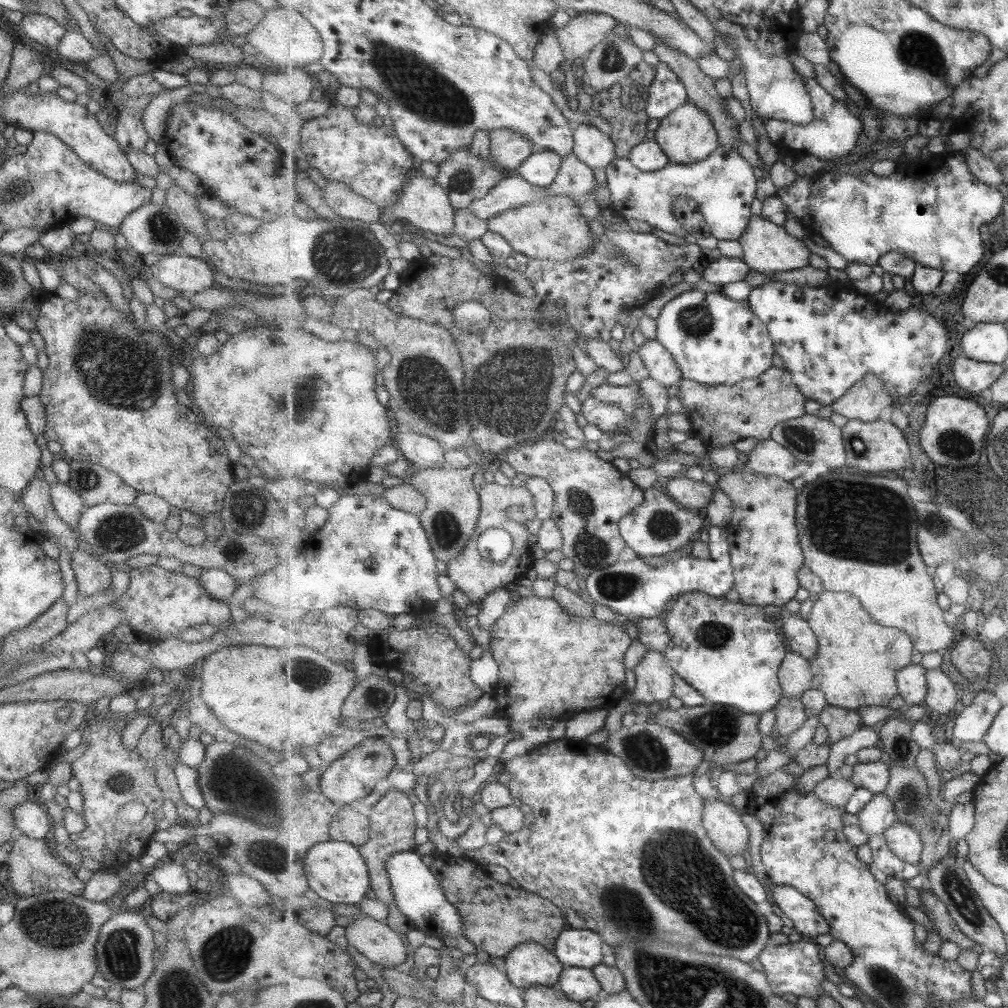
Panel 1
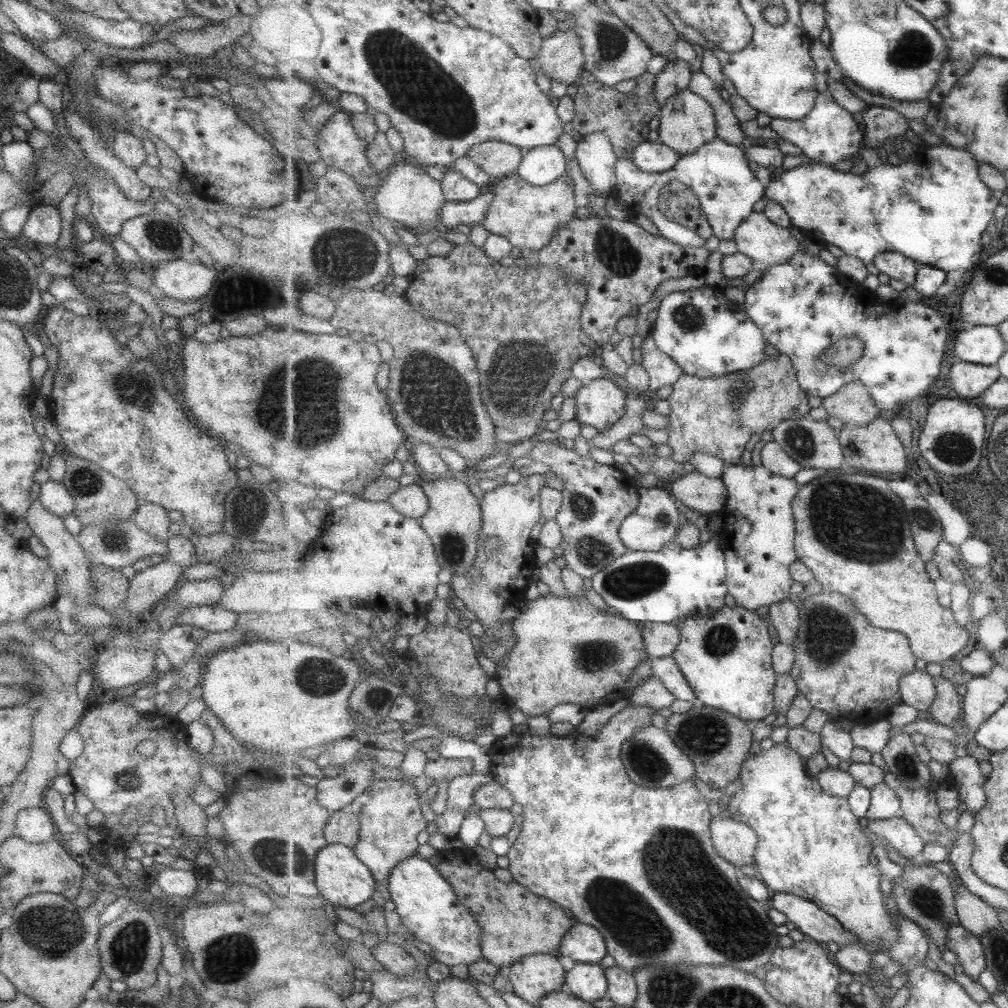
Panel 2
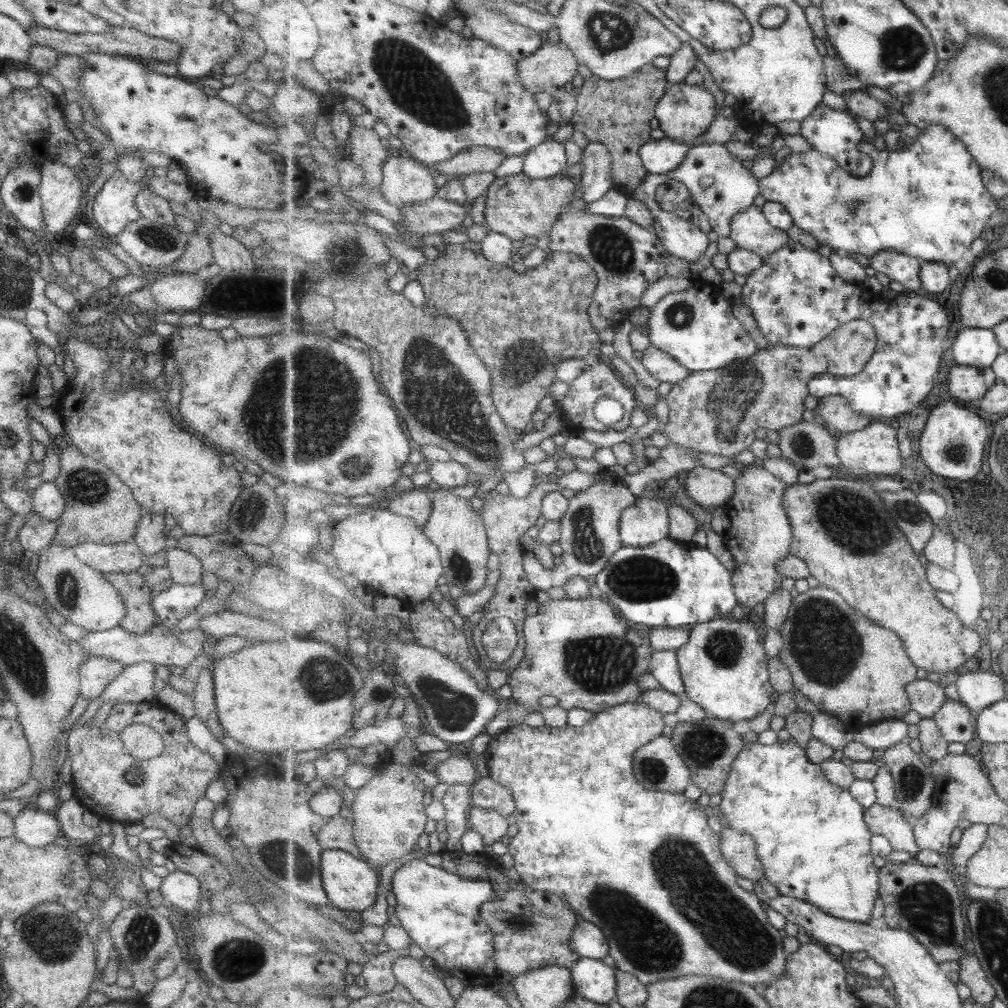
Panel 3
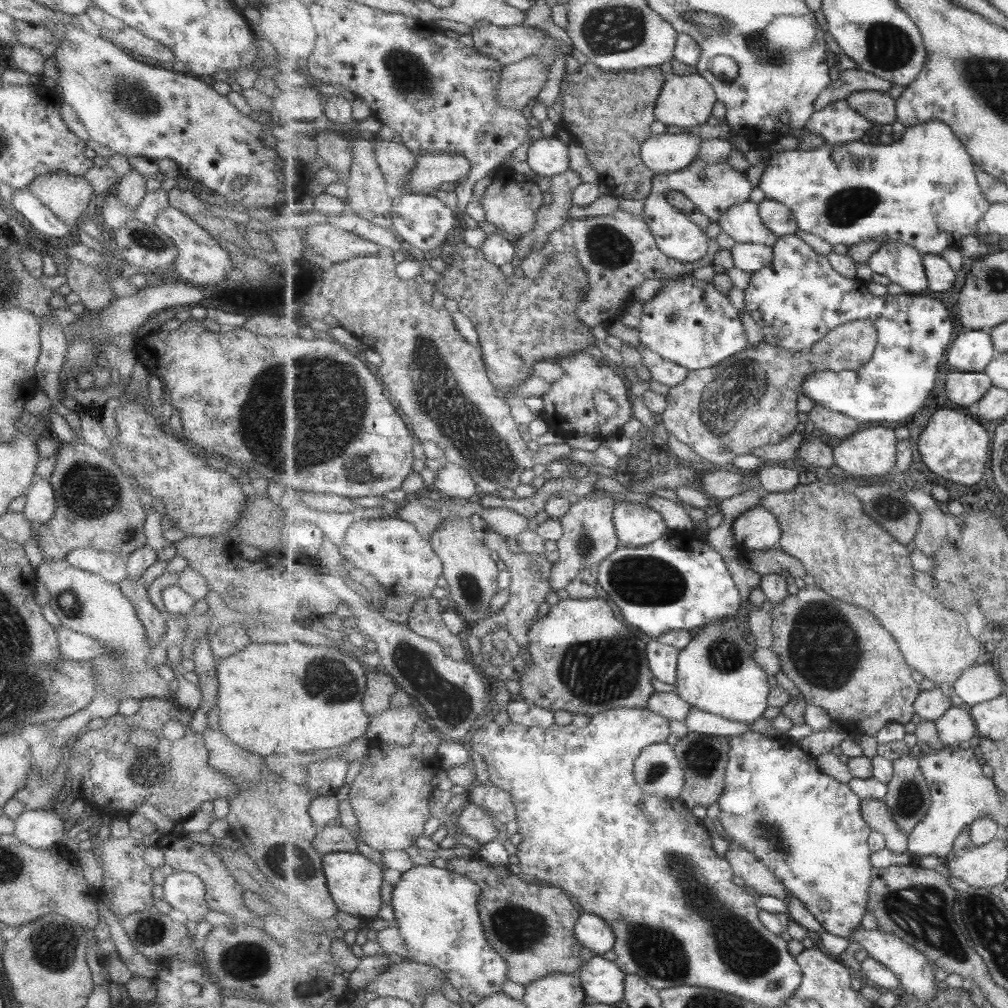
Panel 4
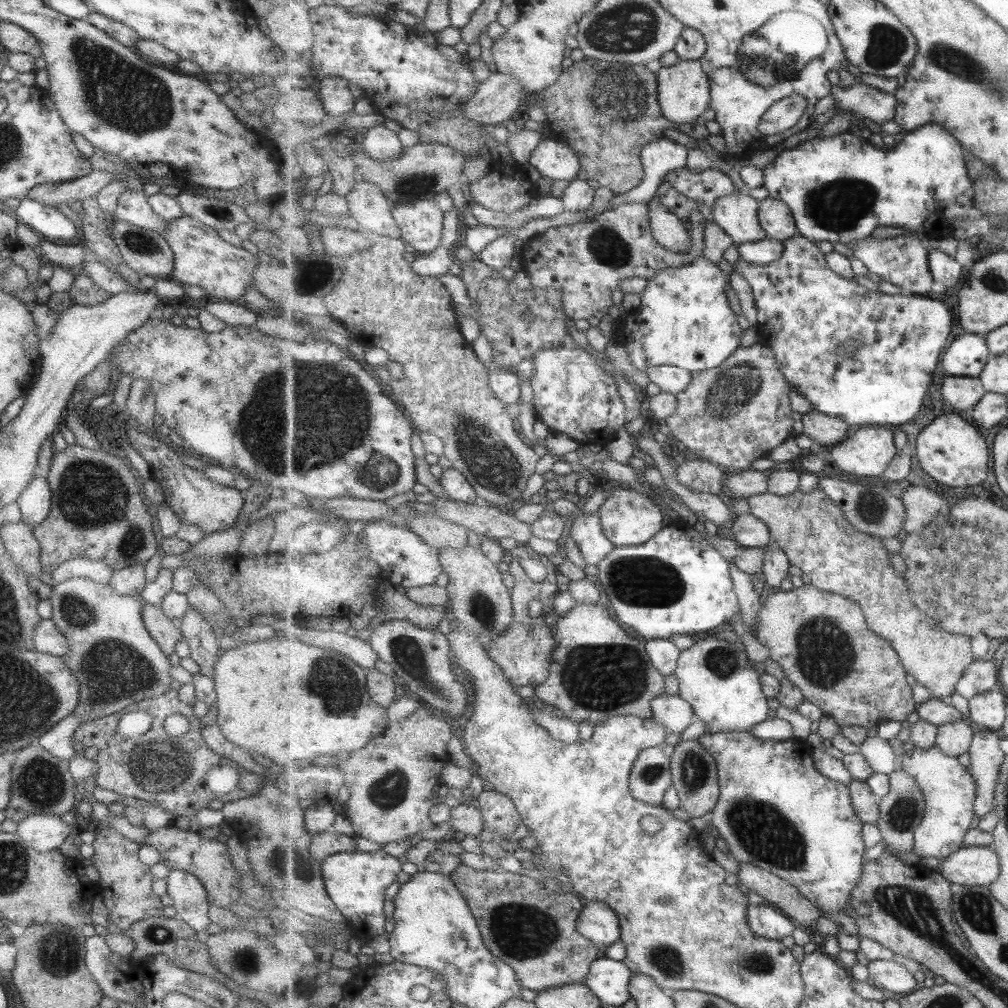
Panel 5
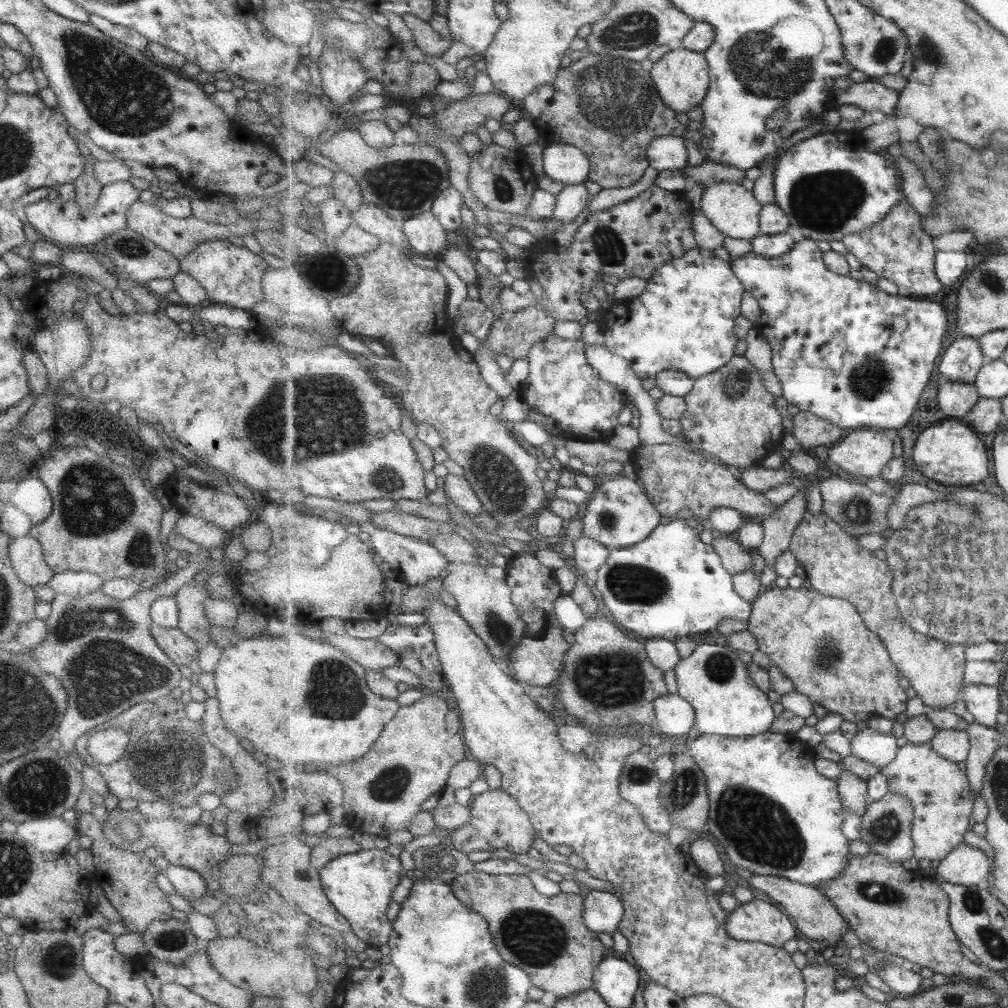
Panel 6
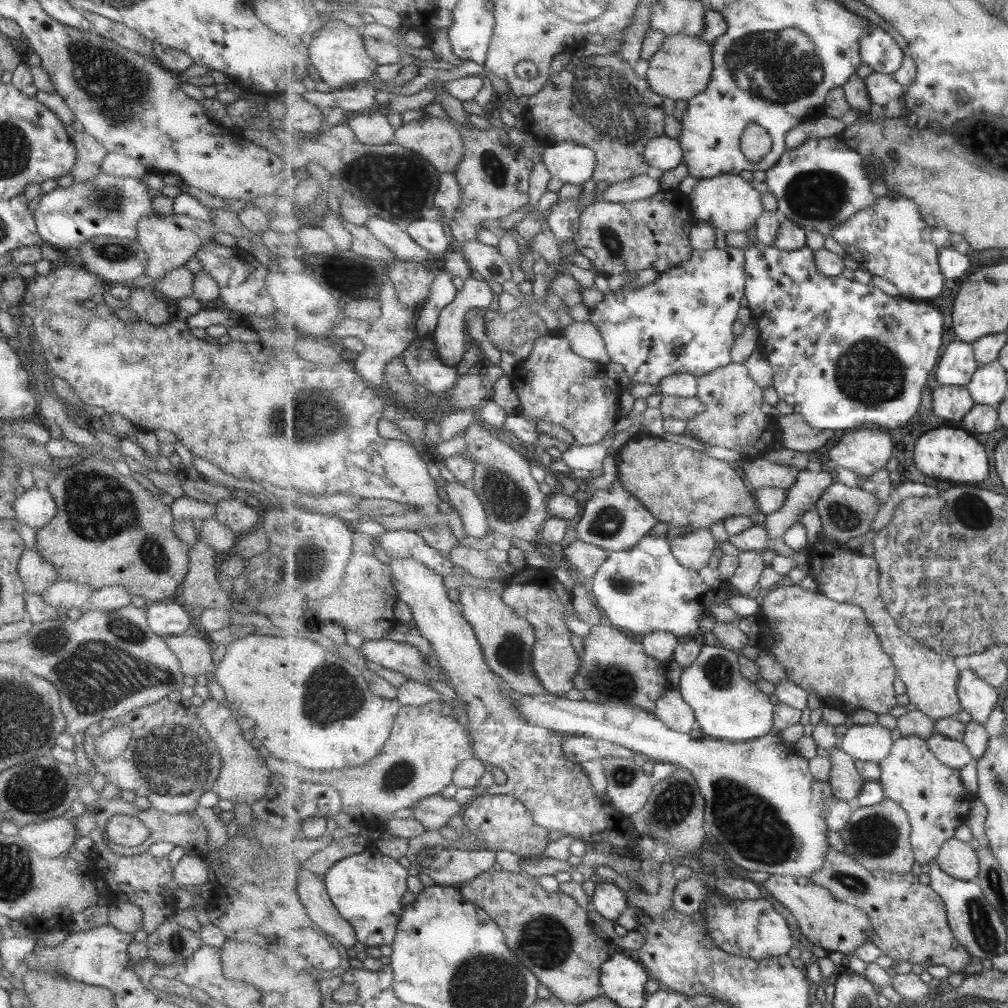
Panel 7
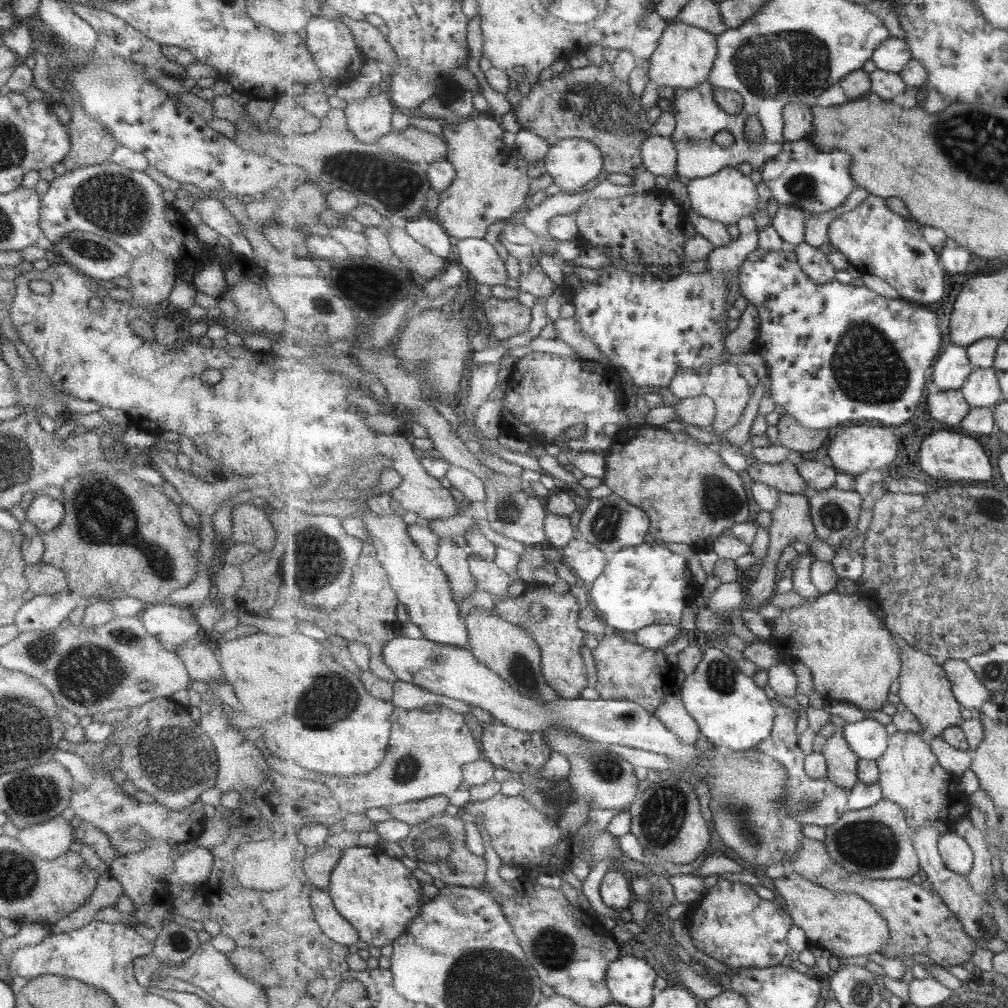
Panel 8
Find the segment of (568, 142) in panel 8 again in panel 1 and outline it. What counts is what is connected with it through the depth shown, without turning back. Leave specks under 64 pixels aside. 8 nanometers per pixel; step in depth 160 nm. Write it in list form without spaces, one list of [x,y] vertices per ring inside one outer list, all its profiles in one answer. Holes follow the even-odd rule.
[[[545,149],[527,158],[527,161],[515,173],[529,182],[531,186],[547,188],[556,183],[563,160],[564,157],[556,151]]]

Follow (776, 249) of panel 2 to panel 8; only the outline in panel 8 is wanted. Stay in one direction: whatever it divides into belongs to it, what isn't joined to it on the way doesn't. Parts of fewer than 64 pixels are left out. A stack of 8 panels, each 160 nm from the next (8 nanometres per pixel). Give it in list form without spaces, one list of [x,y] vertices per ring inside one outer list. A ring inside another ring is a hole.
[[[731,167],[708,178],[693,179],[687,186],[692,209],[704,218],[718,220],[726,225],[739,223],[742,218],[753,214],[760,203],[758,184],[753,182],[750,176],[745,176]]]

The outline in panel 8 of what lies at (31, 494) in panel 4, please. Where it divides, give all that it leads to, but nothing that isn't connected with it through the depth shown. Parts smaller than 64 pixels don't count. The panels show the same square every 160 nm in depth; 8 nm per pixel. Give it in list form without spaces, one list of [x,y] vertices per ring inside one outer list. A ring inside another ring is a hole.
[[[37,492],[29,502],[24,511],[25,518],[39,532],[45,532],[55,528],[63,516],[63,505],[61,501]]]

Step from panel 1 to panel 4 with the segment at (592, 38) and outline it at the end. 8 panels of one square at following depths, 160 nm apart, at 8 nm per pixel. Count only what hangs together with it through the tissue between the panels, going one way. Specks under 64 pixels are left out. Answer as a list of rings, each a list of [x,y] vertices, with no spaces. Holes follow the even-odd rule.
[[[537,57],[505,66],[498,88],[500,105],[518,109],[529,106],[531,100],[541,94],[549,74],[549,65]]]

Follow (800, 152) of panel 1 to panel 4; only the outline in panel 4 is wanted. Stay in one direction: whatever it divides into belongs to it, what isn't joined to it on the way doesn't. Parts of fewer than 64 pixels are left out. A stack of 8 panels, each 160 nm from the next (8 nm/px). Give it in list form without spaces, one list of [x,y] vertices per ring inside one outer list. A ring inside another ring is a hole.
[[[837,100],[816,111],[804,130],[806,134],[822,136],[829,146],[843,146],[866,139],[865,132],[876,125],[859,111],[853,110],[846,100]]]

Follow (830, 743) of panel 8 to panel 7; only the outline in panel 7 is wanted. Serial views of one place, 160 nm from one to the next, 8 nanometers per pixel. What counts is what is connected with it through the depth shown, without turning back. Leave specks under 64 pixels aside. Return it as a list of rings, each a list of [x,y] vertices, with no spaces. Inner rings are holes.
[[[839,745],[829,752],[832,760],[830,784],[837,799],[855,802],[865,787],[866,780],[856,767],[856,759]]]

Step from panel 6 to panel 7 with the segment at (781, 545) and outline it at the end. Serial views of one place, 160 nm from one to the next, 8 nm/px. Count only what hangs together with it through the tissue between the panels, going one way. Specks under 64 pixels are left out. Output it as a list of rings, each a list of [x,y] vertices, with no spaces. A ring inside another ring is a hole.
[[[797,471],[797,482],[787,489],[787,500],[781,510],[766,515],[765,527],[772,539],[783,539],[788,530],[799,523],[802,516],[817,505],[833,478],[827,472]]]

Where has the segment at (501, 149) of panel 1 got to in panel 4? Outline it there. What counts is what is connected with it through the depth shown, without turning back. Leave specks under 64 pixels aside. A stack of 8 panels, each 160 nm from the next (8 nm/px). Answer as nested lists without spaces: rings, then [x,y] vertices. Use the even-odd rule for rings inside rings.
[[[435,153],[419,156],[417,167],[411,171],[409,183],[407,183],[407,191],[409,193],[423,193],[429,195],[431,189],[436,189],[445,184],[445,182],[457,184],[467,178],[467,174],[471,172],[471,162],[466,156],[459,153]]]

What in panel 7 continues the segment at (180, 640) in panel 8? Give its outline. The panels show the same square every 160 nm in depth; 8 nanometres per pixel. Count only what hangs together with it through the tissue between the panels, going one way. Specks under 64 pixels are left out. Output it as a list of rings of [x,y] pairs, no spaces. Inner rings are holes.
[[[176,599],[149,602],[145,612],[148,627],[160,637],[183,634],[191,624],[191,614]]]

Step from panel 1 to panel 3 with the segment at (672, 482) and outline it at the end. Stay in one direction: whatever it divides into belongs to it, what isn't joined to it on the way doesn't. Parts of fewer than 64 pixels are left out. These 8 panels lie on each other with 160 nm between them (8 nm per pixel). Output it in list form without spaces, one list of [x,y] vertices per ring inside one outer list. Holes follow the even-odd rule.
[[[699,464],[688,472],[685,488],[695,503],[712,509],[730,502],[736,492],[736,481],[723,470],[713,470]]]

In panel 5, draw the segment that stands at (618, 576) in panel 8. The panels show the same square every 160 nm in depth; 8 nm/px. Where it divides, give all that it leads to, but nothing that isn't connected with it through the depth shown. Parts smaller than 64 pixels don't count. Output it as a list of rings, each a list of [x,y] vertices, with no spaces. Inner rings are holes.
[[[671,523],[645,544],[616,547],[597,566],[597,582],[604,591],[605,602],[612,605],[623,625],[630,630],[637,630],[647,640],[671,638],[678,634],[709,632],[721,624],[730,624],[737,612],[741,614],[740,598],[735,590],[730,563],[693,526],[683,528]]]

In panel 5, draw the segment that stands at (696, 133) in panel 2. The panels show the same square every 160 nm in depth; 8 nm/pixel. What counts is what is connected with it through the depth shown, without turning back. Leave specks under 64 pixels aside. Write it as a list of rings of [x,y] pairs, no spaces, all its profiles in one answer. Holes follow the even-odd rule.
[[[680,59],[675,66],[661,67],[658,72],[660,105],[665,118],[677,124],[693,124],[699,116],[703,116],[712,99],[712,81],[697,60]]]

